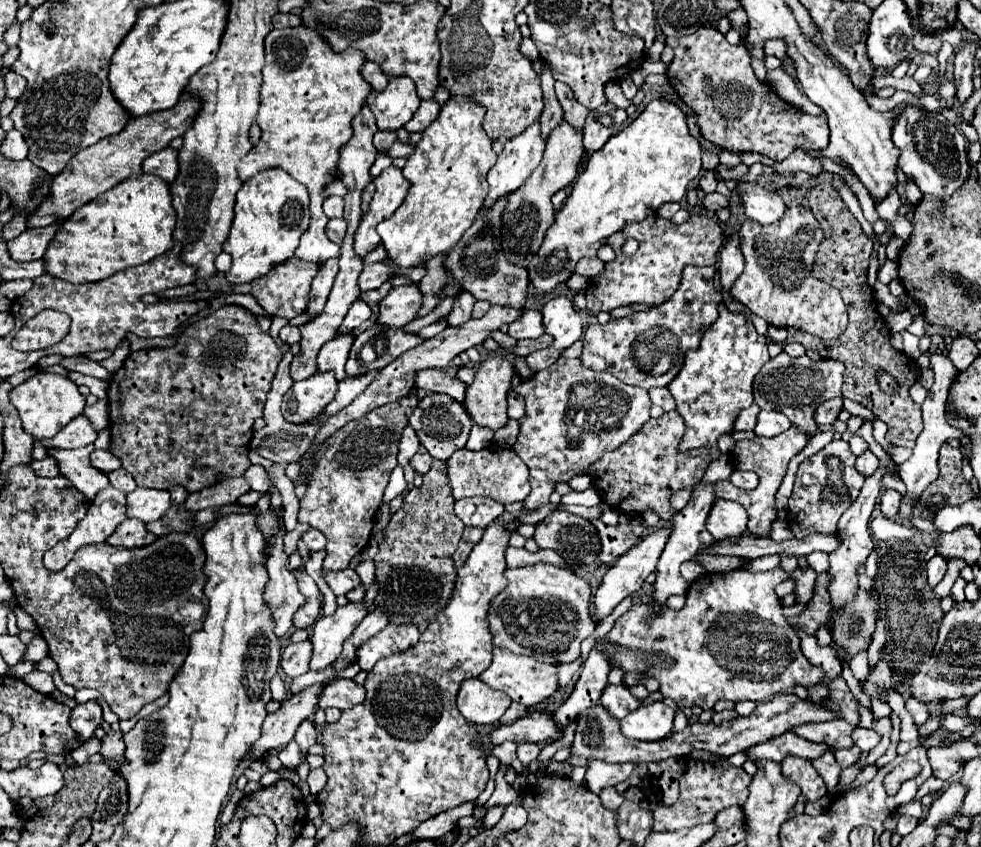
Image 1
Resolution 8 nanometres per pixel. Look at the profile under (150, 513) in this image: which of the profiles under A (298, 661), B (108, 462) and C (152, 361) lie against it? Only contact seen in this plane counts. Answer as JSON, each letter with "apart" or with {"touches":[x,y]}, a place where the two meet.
{"A":"apart","B":"apart","C":{"touches":[152,488]}}

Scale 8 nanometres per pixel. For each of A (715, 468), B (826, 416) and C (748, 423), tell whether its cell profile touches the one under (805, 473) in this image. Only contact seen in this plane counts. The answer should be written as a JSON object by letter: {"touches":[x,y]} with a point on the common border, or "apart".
{"A":"apart","B":"apart","C":"apart"}

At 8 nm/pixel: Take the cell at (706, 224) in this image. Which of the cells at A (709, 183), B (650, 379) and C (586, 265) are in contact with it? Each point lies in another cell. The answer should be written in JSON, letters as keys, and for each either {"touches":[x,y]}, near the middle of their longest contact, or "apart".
{"A":"apart","B":{"touches":[679,280]},"C":{"touches":[598,273]}}

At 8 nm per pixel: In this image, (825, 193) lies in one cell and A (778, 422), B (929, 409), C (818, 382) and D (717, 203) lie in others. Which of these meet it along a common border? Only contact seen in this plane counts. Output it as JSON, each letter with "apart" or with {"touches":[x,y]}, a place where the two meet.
{"A":"apart","B":{"touches":[922,429]},"C":{"touches":[843,372]},"D":"apart"}

